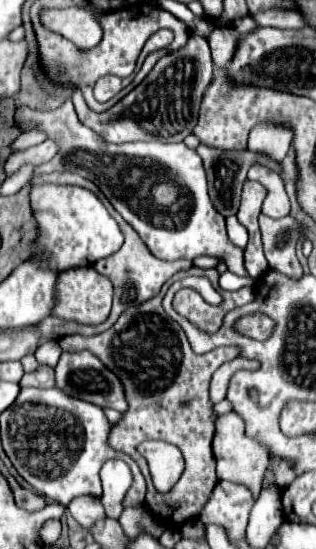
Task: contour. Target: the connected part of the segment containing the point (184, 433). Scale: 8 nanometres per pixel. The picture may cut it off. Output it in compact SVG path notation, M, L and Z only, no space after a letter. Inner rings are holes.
M191 266L189 270L177 272L155 298L139 306L127 308L109 330L95 334L95 336L71 334L59 340L59 346L67 352L79 352L79 350L93 352L101 362L105 362L109 370L113 370L121 378L125 386L125 396L129 398L129 410L123 414L123 420L117 426L113 426L113 436L109 438L109 444L129 454L139 464L147 480L147 498L145 498L147 508L153 512L157 520L169 522L173 526L179 526L185 520L195 518L201 506L209 500L213 486L217 484L215 456L211 450L217 414L209 398L209 384L211 384L213 372L221 364L239 356L237 346L221 346L199 356L191 350L189 340L185 338L185 332L181 330L181 326L169 326L171 318L161 308L161 300L165 296L167 286L185 276L207 276L211 284L215 286L215 290L221 288L219 272L215 268L205 270L205 268ZM143 360L145 360L145 372L143 372ZM143 440L171 442L181 450L185 458L183 476L179 478L177 486L171 488L167 494L161 494L155 490L153 480L147 472L147 464L137 452L137 446Z

